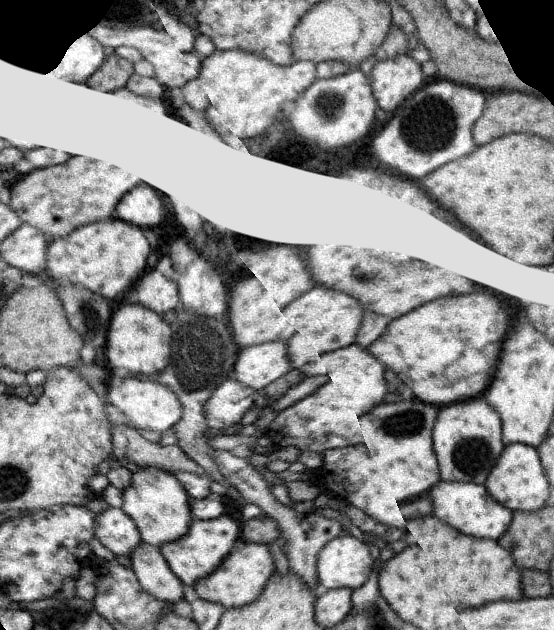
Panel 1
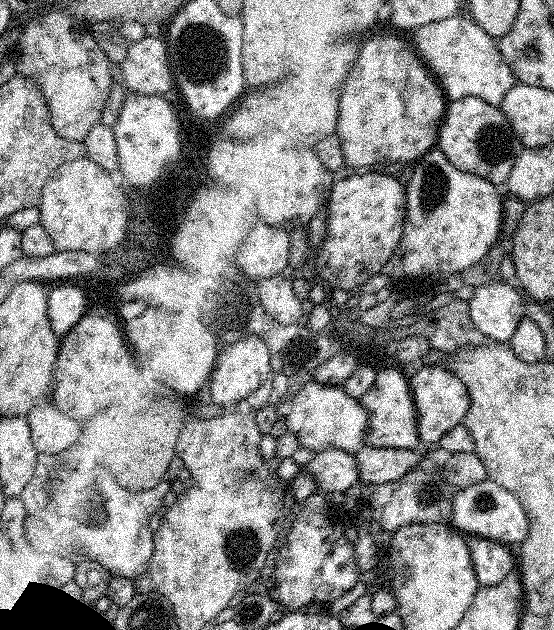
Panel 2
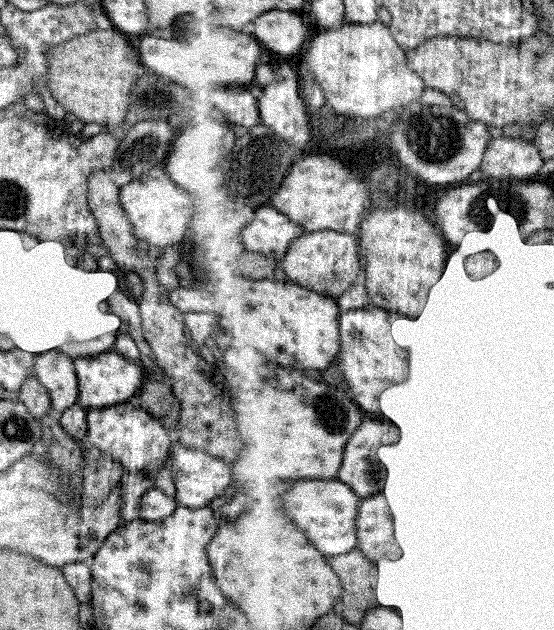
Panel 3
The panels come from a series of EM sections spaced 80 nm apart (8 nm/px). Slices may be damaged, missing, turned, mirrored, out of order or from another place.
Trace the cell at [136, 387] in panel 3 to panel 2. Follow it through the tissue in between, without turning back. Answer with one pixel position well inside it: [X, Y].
[394, 422]

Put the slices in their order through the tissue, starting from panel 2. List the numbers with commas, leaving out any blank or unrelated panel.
2, 1, 3

